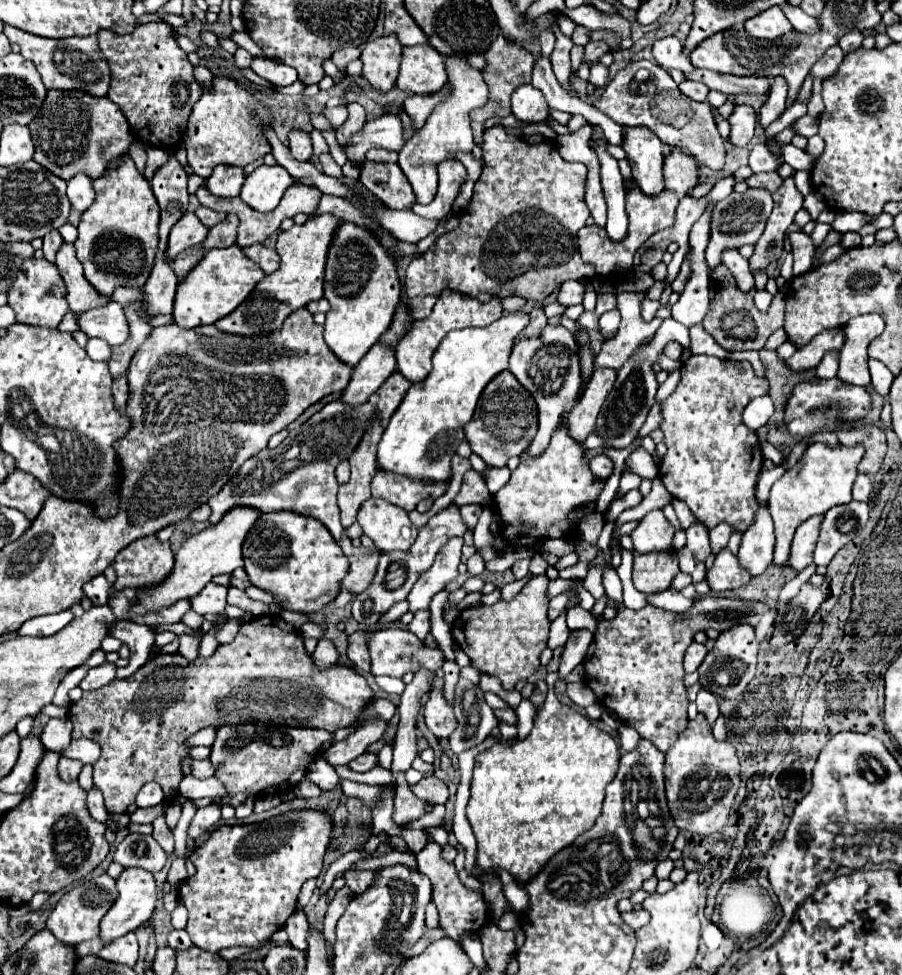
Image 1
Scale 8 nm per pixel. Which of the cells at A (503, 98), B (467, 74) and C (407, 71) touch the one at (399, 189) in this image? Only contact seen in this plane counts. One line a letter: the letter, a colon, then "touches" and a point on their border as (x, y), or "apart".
A: apart
B: touches (408, 181)
C: apart

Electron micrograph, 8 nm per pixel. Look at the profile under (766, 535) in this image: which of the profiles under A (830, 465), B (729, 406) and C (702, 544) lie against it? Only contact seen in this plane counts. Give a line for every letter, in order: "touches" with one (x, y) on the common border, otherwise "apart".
A: touches (773, 532)
B: touches (753, 519)
C: apart

